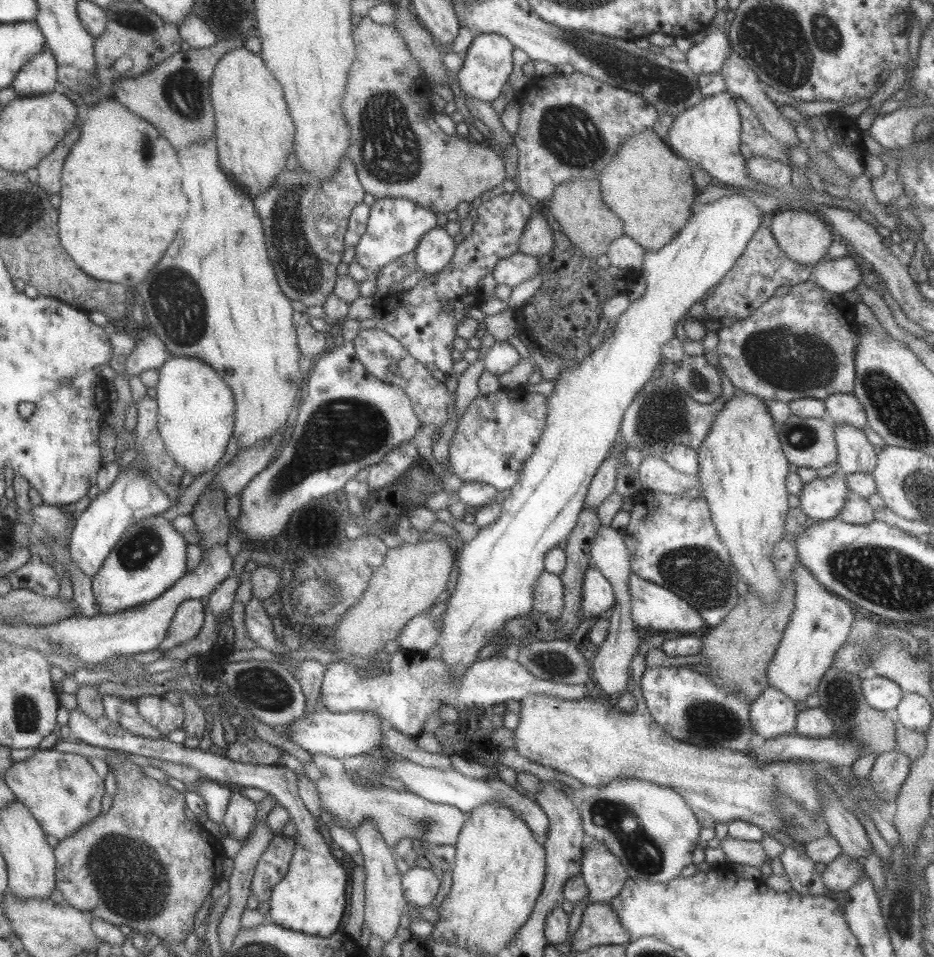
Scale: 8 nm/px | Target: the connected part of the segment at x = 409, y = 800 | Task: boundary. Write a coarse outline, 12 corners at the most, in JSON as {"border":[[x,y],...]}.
{"border":[[311,756],[320,812],[353,832],[374,822],[395,858],[403,838],[455,845],[470,815],[384,784],[356,786]]}

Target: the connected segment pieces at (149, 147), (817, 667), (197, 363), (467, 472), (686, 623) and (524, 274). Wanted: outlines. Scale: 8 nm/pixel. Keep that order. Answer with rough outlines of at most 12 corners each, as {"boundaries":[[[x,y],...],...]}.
{"boundaries":[[[115,99],[75,103],[59,242],[131,288],[187,214],[178,154]],[[796,562],[794,611],[768,686],[805,702],[853,620],[851,602]],[[201,360],[158,369],[157,428],[189,476],[234,427],[231,389]],[[525,385],[479,393],[448,450],[462,481],[513,488],[546,423]],[[630,572],[636,630],[693,632],[707,625],[669,589]],[[518,251],[497,262],[493,280],[515,287],[539,274],[539,258]]]}

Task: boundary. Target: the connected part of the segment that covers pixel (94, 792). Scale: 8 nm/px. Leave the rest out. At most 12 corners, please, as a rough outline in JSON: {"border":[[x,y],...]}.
{"border":[[37,749],[2,780],[57,840],[101,813],[79,754]]}

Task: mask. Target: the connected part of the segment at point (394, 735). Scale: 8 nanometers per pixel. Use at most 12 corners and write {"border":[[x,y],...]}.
{"border":[[381,722],[381,744],[424,768],[452,769],[448,756],[417,747],[417,736]]}

